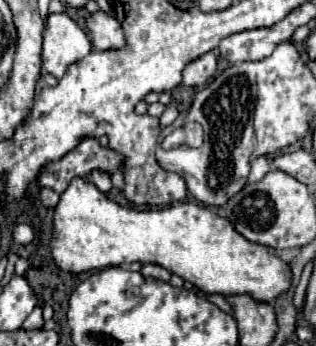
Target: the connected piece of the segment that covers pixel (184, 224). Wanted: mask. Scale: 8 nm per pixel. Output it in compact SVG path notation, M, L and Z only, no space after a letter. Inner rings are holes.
M80 178L70 182L66 192L60 196L58 206L54 208L50 258L60 270L70 274L82 274L110 266L130 266L132 262L158 264L208 294L252 294L252 298L260 302L272 302L278 294L286 292L292 282L292 274L280 258L272 256L268 248L248 242L226 218L216 216L208 208L190 202L176 202L160 210L136 210L108 200L106 194L102 194L92 182Z

